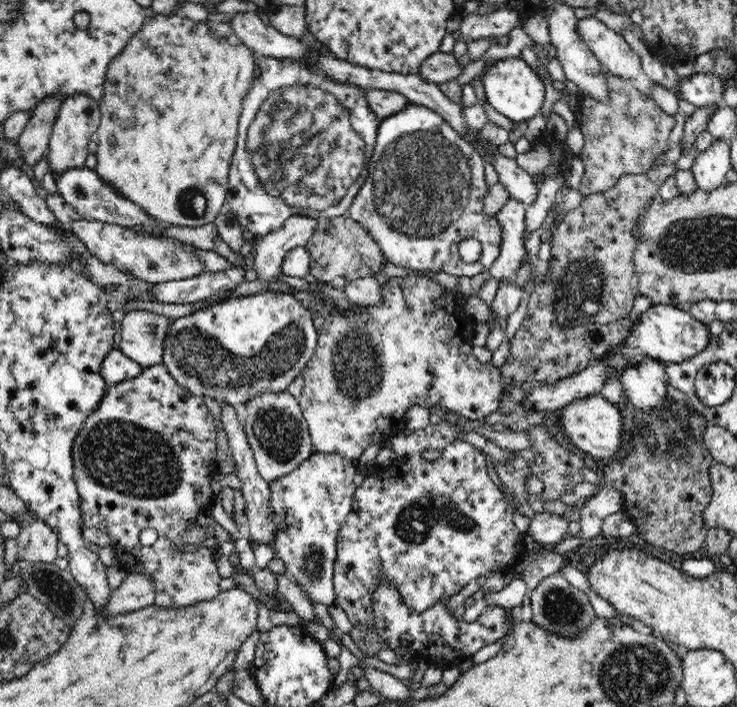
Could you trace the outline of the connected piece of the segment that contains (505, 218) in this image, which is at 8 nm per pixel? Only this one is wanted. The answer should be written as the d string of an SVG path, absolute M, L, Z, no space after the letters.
M510 198L495 215L500 225L500 255L495 258L488 270L488 275L496 281L502 278L515 278L519 286L526 286L530 276L530 265L522 265L522 258L527 255L525 246L525 210L522 202Z

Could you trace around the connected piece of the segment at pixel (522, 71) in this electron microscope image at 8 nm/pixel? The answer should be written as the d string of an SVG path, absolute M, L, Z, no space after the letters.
M506 58L496 61L484 74L483 86L486 100L494 110L514 122L530 120L540 113L544 102L544 82L521 58Z

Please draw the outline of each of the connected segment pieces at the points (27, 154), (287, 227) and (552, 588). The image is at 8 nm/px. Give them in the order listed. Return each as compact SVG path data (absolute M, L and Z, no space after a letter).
M50 94L38 102L18 140L19 150L25 164L34 166L42 160L42 154L48 151L50 135L63 103L62 94Z
M293 215L271 234L255 240L254 268L260 280L272 280L281 273L280 266L287 252L302 248L316 231L318 221L308 215Z
M558 573L544 578L536 588L529 590L528 593L531 598L532 622L550 634L566 638L577 637L598 617L586 594L574 588Z

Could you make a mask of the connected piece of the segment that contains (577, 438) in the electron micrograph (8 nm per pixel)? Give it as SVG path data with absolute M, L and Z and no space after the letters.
M592 395L577 400L561 409L562 420L556 425L566 434L566 438L572 440L574 447L580 452L598 456L598 458L610 458L616 452L620 452L622 436L627 436L626 426L628 420L624 418L626 410L614 402L610 402L602 395Z

